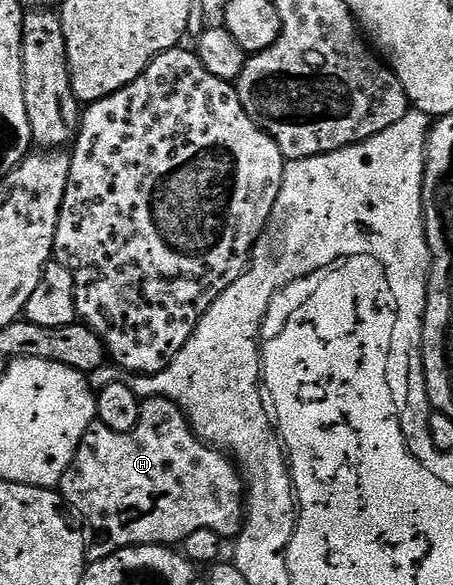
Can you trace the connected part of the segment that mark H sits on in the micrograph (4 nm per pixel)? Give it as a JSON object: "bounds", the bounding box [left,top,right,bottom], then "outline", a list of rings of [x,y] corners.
{"bounds":[61,398,245,552],"outline":[[[144,398],[142,399],[141,420],[137,428],[133,428],[131,434],[118,434],[109,428],[98,424],[85,432],[69,468],[65,472],[61,483],[61,497],[68,507],[71,506],[79,513],[79,518],[95,533],[95,542],[99,546],[108,546],[108,551],[114,552],[123,550],[126,546],[170,546],[181,544],[185,536],[197,532],[201,528],[209,528],[217,532],[220,538],[231,540],[242,530],[245,521],[245,486],[241,481],[240,471],[236,463],[224,451],[208,446],[194,430],[191,429],[187,417],[175,402],[170,402],[168,398]]]}

